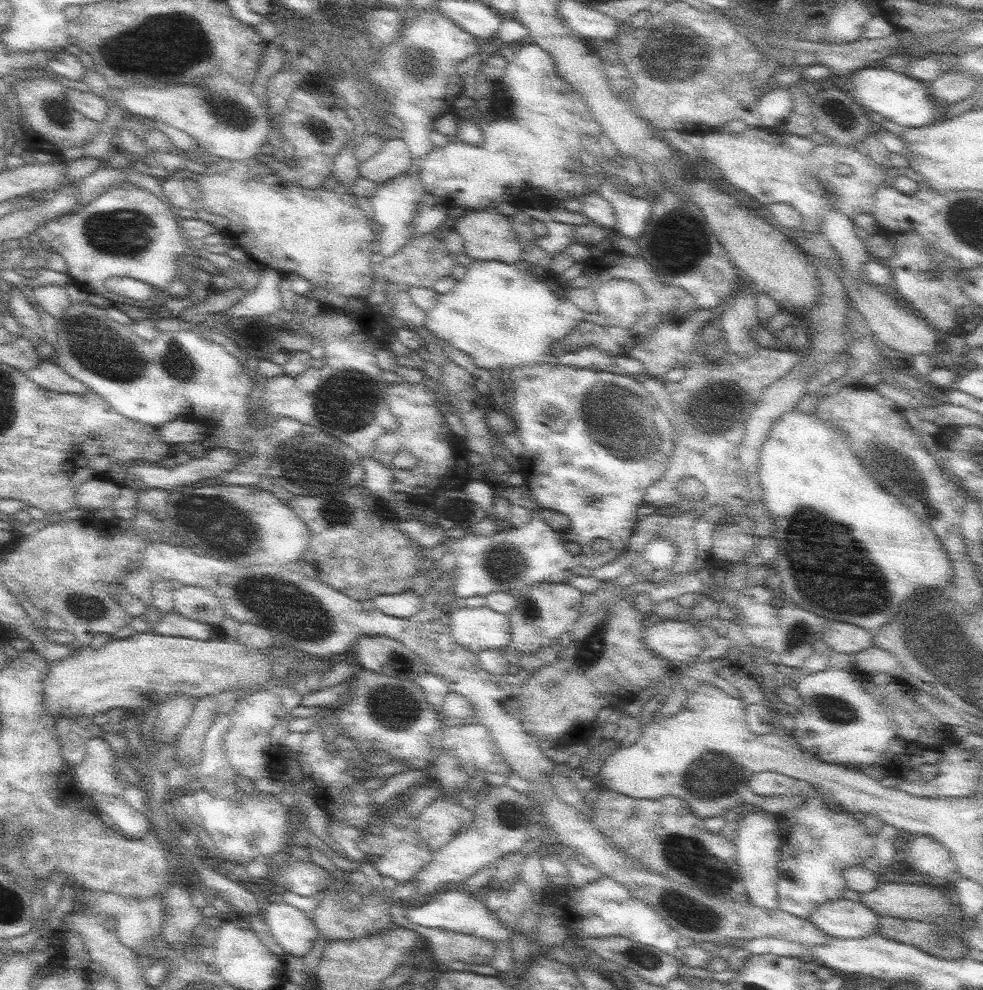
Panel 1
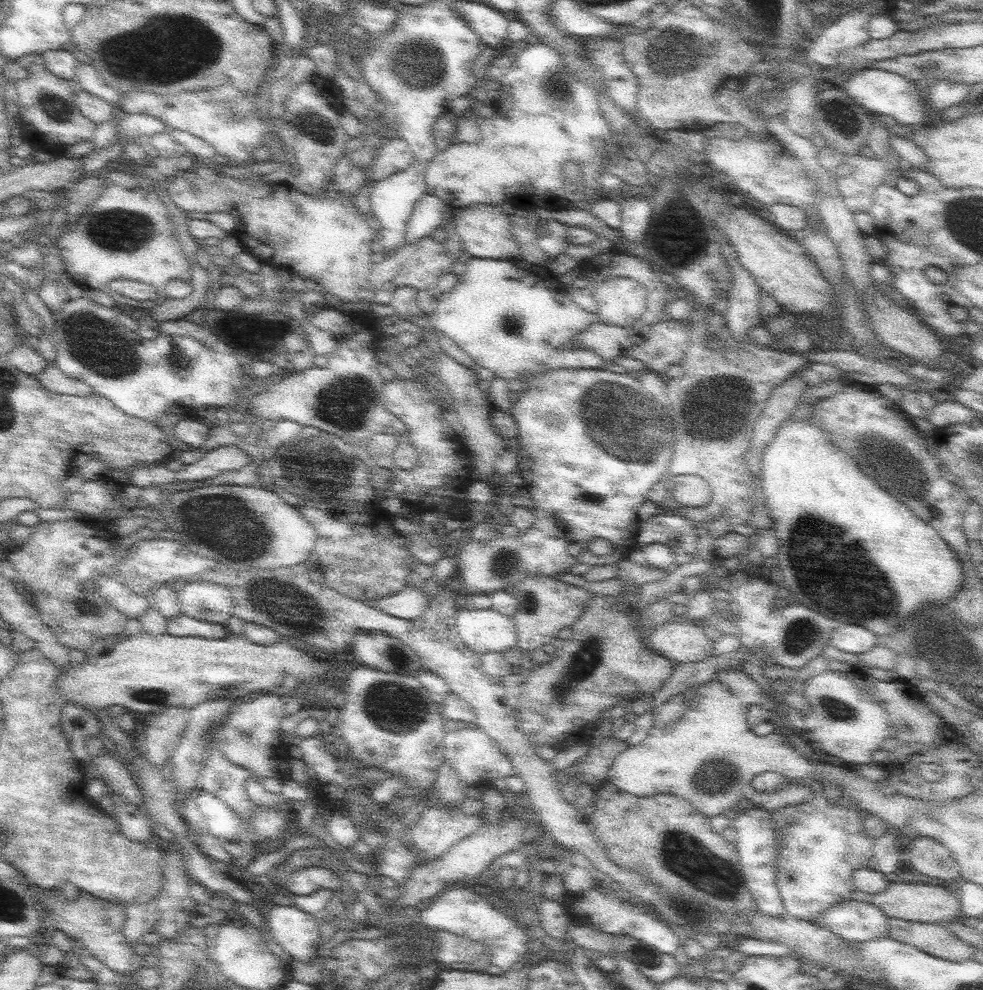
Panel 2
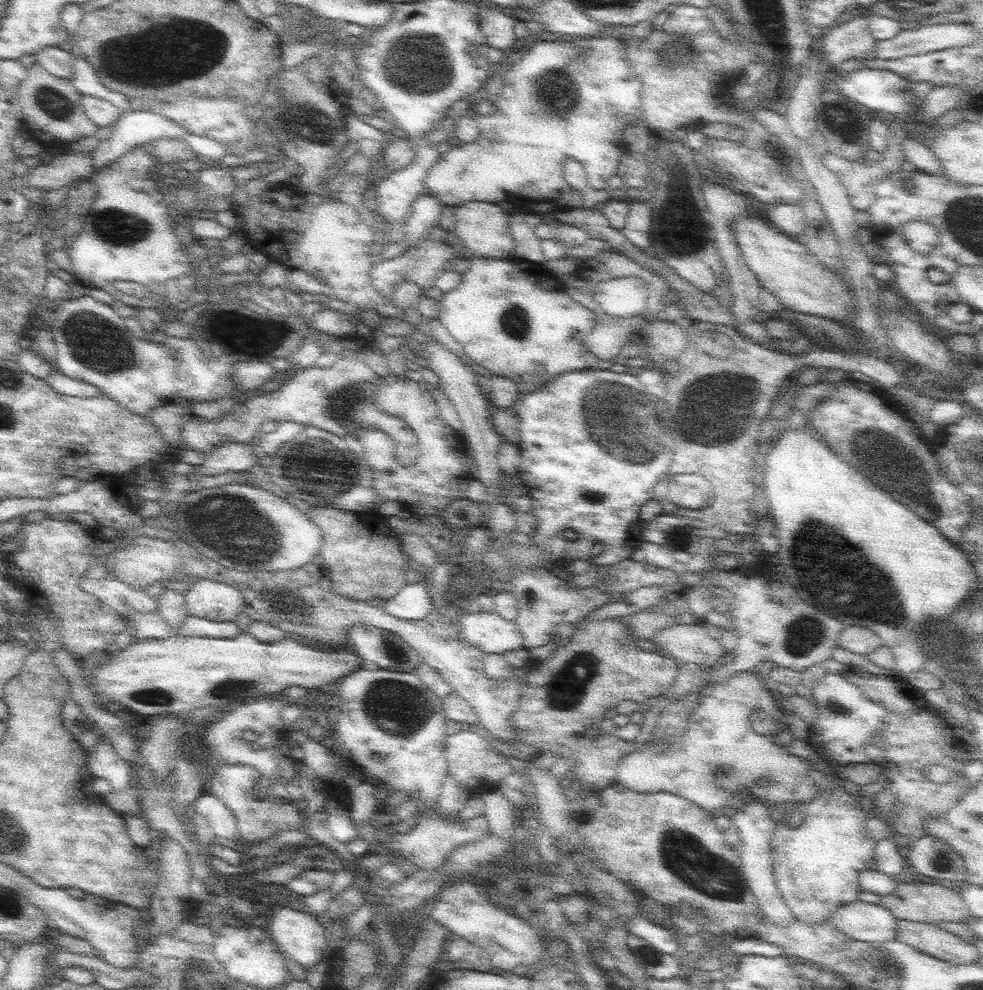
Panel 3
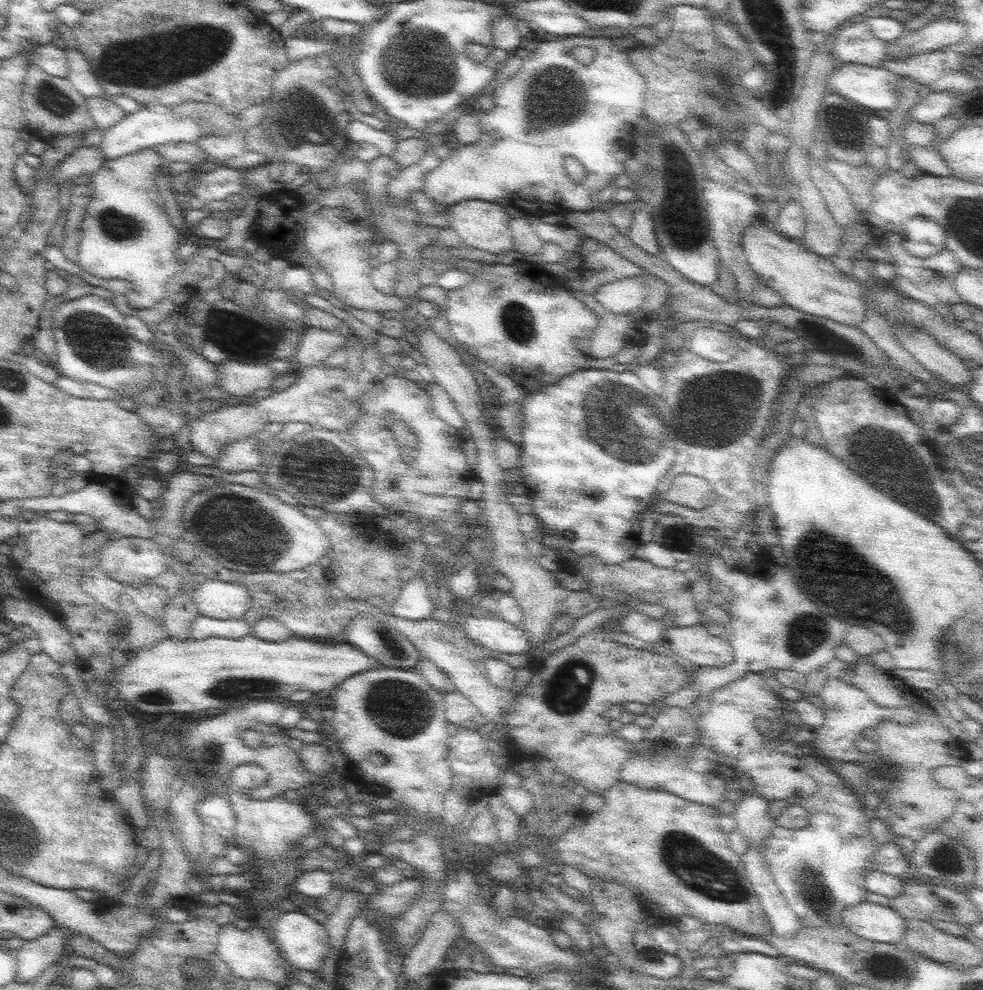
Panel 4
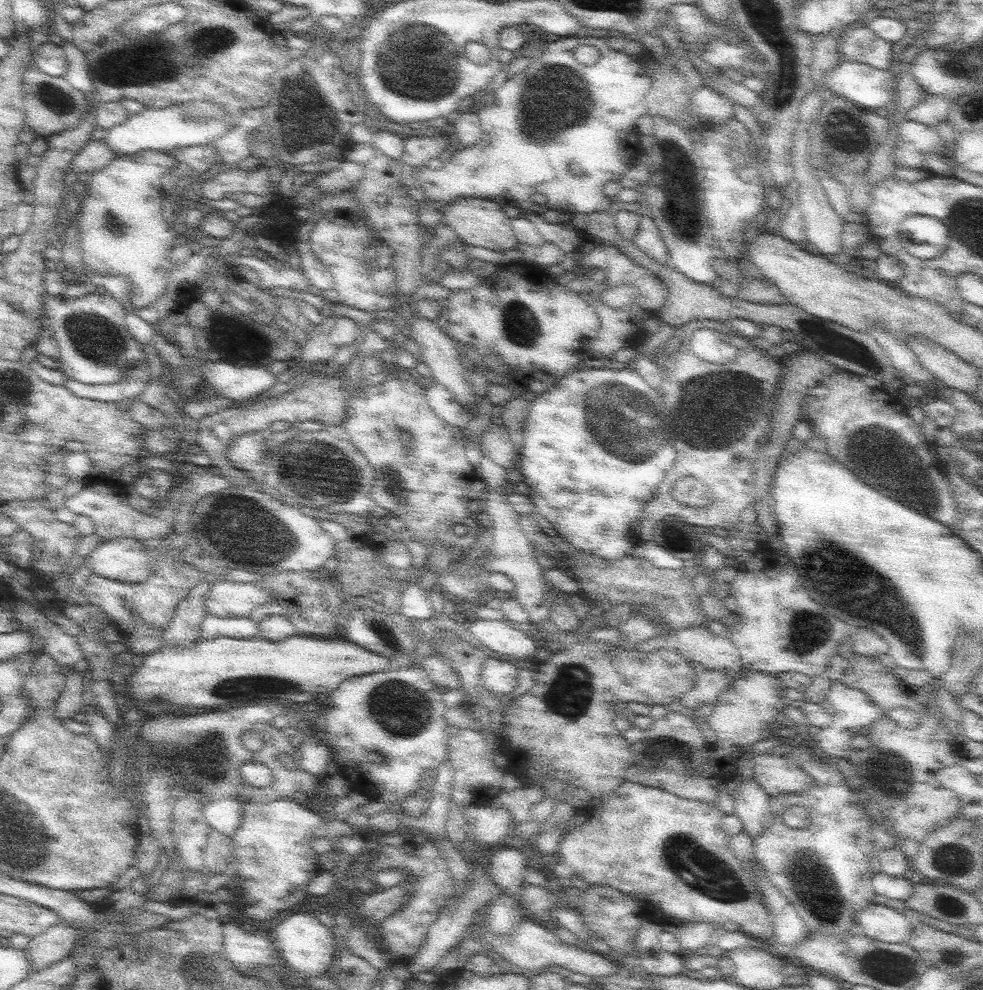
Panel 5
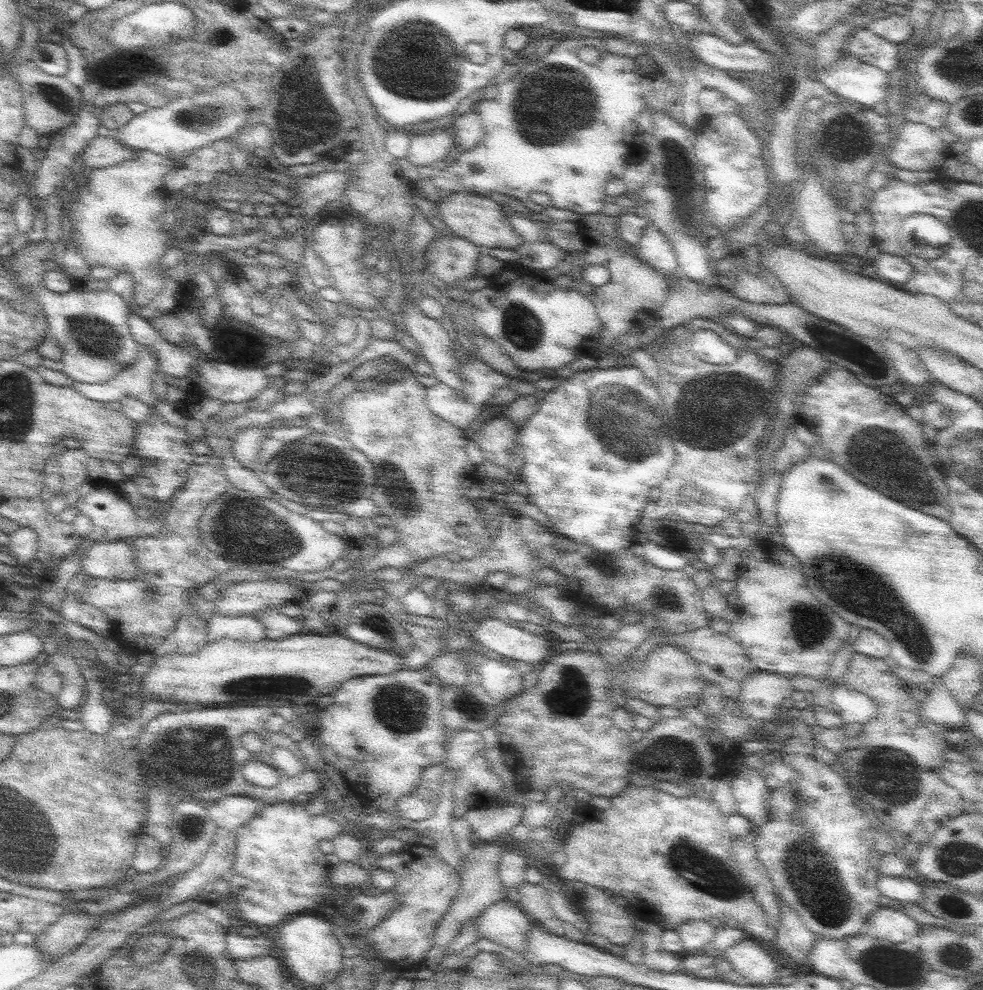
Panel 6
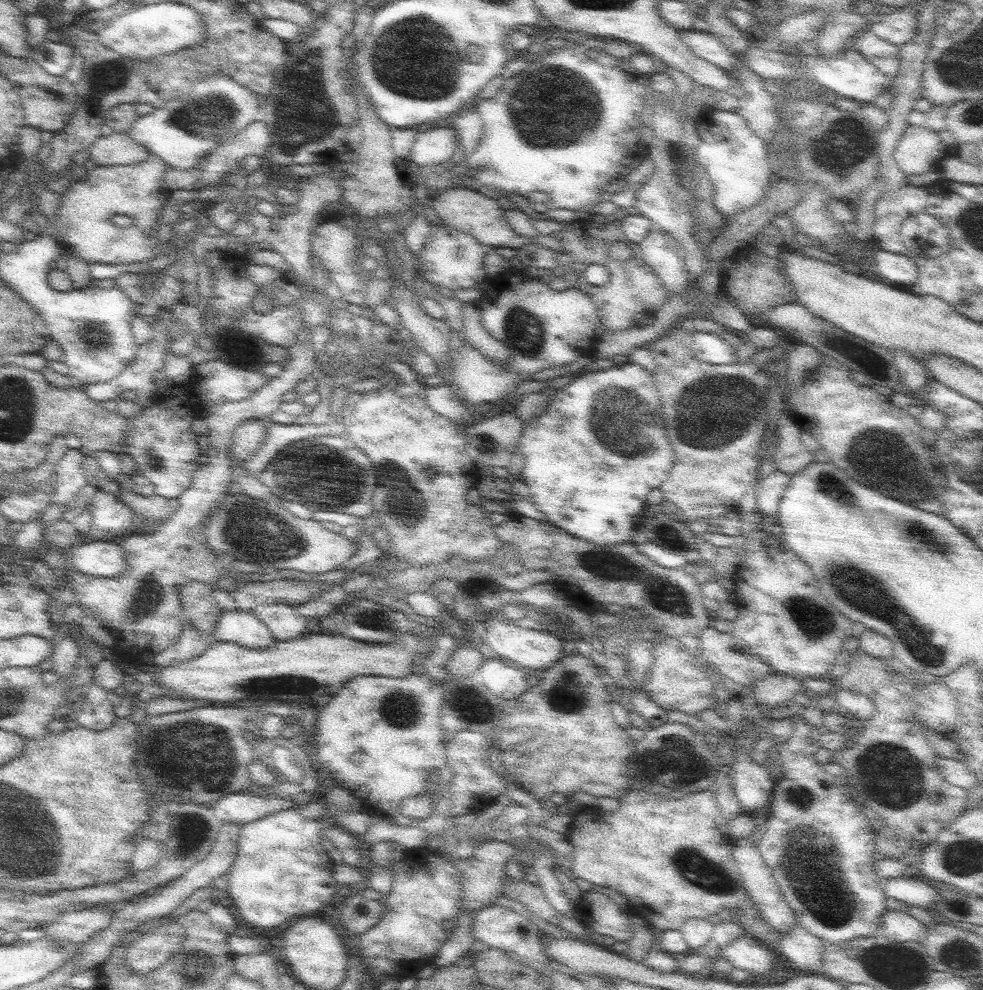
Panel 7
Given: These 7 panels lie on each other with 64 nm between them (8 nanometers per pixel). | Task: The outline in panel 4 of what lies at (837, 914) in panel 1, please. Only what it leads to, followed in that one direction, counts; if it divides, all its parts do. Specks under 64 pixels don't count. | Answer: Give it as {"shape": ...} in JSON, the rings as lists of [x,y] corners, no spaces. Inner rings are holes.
{"shape":[[[871,902],[845,908],[841,922],[841,928],[849,928],[853,934],[869,942],[895,944],[903,940],[905,934],[905,920],[893,908]]]}

